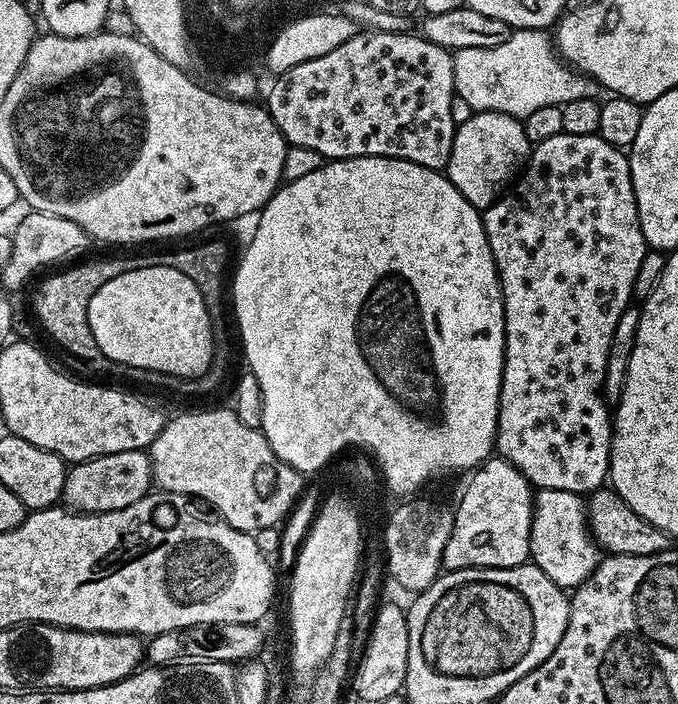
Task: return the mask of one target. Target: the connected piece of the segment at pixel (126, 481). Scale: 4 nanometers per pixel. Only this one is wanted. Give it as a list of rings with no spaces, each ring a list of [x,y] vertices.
[[[135,448],[73,463],[68,469],[62,500],[74,512],[122,510],[149,495],[153,484],[151,455],[147,451]]]

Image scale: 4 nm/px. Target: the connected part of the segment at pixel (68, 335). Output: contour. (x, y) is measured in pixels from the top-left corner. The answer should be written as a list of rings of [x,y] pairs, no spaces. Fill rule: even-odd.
[[[150,252],[147,256],[94,260],[52,274],[39,284],[34,294],[36,316],[47,334],[62,349],[76,358],[92,362],[99,357],[97,343],[94,342],[95,329],[92,323],[92,305],[98,288],[110,282],[110,279],[120,277],[128,270],[158,265],[162,265],[162,260],[158,260],[158,252]]]

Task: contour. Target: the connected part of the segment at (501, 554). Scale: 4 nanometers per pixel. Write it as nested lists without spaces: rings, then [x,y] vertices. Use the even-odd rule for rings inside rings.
[[[489,458],[467,477],[468,485],[460,496],[460,505],[455,505],[454,530],[450,530],[450,538],[444,551],[445,569],[453,568],[513,568],[529,559],[530,522],[532,521],[532,505],[534,488],[527,478],[510,463],[509,460]]]

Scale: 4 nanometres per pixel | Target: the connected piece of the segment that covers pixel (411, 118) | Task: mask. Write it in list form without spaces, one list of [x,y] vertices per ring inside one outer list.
[[[367,30],[357,31],[350,42],[342,42],[330,54],[322,54],[322,58],[310,58],[310,62],[302,62],[302,66],[294,66],[290,70],[279,73],[268,92],[266,107],[278,130],[282,130],[285,140],[291,146],[306,146],[306,150],[318,150],[325,161],[345,160],[346,158],[362,158],[363,156],[381,156],[382,158],[398,158],[409,160],[418,166],[435,168],[437,170],[447,169],[450,162],[450,150],[454,146],[454,134],[458,123],[458,116],[452,113],[452,100],[457,99],[456,87],[454,86],[454,62],[453,53],[434,42],[425,40],[420,34],[384,33]]]

